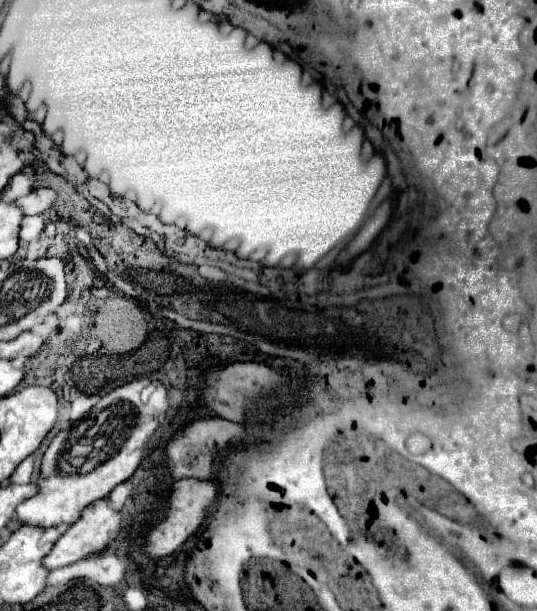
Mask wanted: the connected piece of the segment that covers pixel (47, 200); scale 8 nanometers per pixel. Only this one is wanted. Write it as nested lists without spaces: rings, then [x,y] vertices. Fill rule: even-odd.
[[[37,188],[31,194],[19,198],[17,204],[21,204],[25,214],[41,214],[41,212],[49,210],[55,204],[55,200],[57,200],[55,190],[51,190],[51,188]]]

